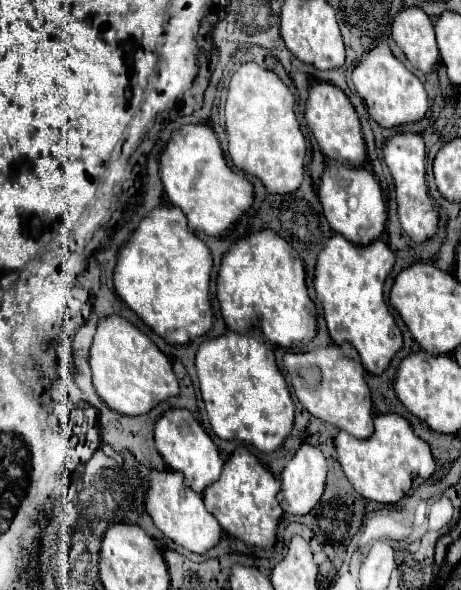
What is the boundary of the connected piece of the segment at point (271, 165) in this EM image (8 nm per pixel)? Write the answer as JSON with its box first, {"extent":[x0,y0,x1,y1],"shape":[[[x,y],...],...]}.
{"extent":[225,62,305,194],"shape":[[[257,62],[243,64],[229,82],[227,102],[225,102],[225,130],[229,140],[231,162],[239,172],[259,178],[265,190],[271,194],[291,194],[301,186],[301,180],[303,180],[305,138],[301,134],[293,106],[295,106],[295,100],[291,90],[279,80],[279,76],[273,70],[263,68]]]}

